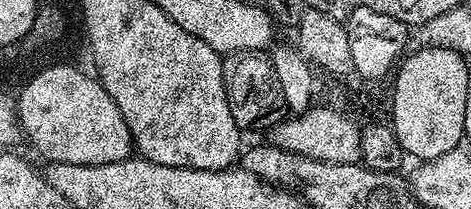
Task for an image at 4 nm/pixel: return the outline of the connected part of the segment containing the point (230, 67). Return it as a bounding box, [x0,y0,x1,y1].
[222,51,288,131]

